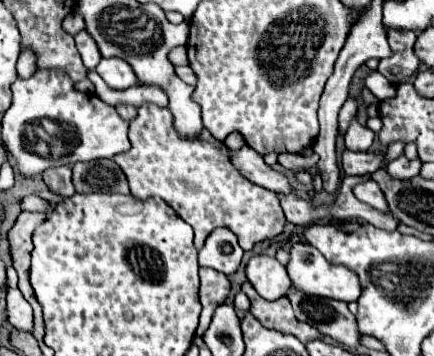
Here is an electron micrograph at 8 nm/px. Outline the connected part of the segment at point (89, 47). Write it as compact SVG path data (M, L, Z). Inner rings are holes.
M80 31L74 39L76 39L76 47L80 51L80 57L82 57L84 65L88 69L96 69L96 65L100 63L102 57L100 57L100 51L98 51L94 39L90 39L90 35L86 31Z

